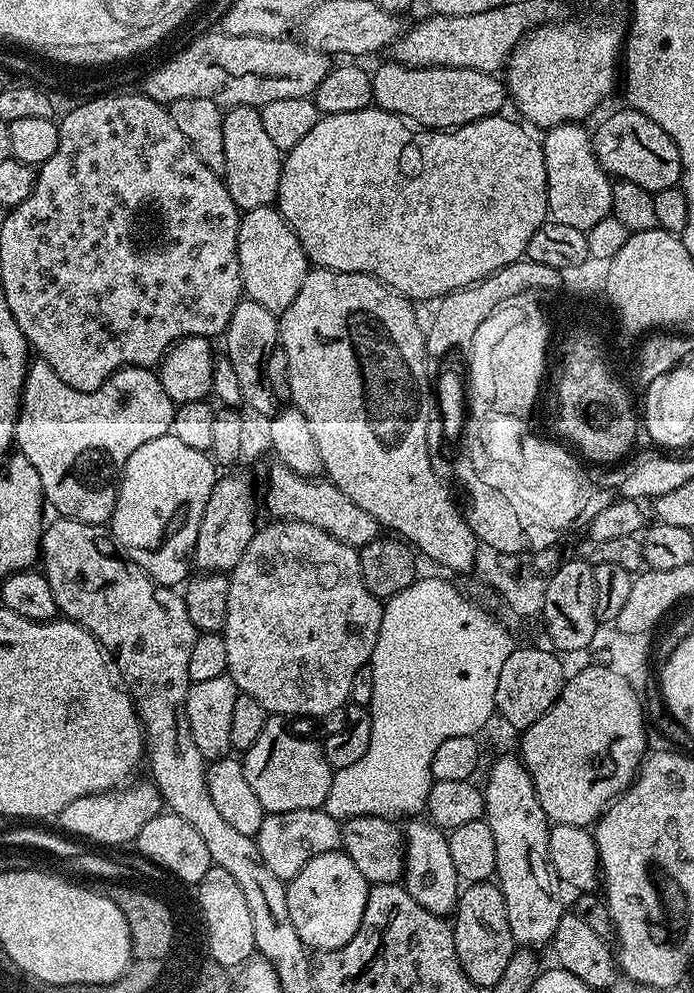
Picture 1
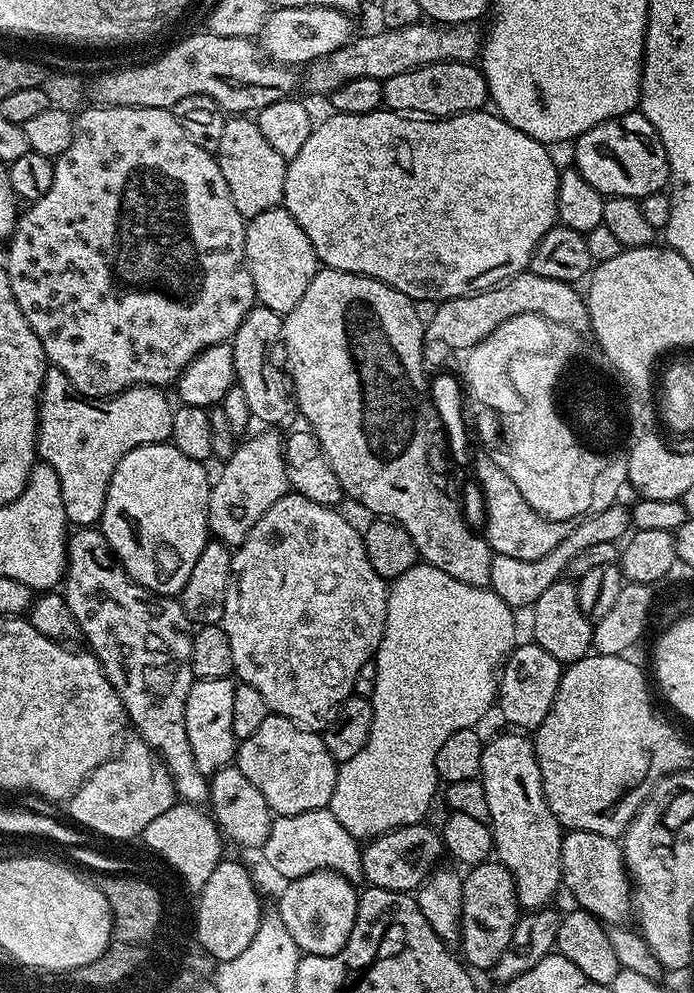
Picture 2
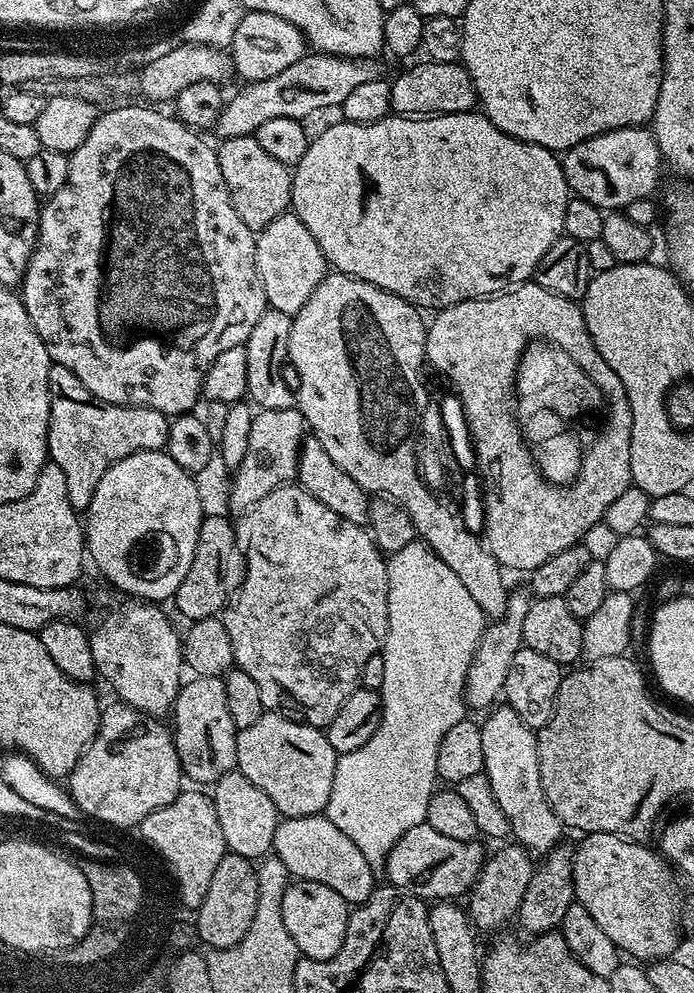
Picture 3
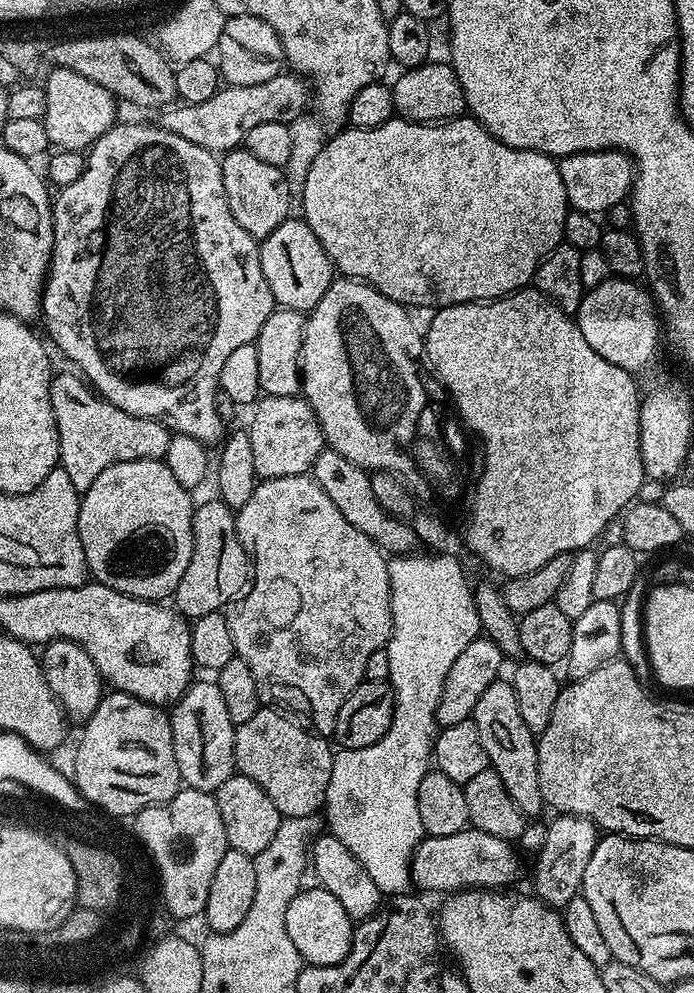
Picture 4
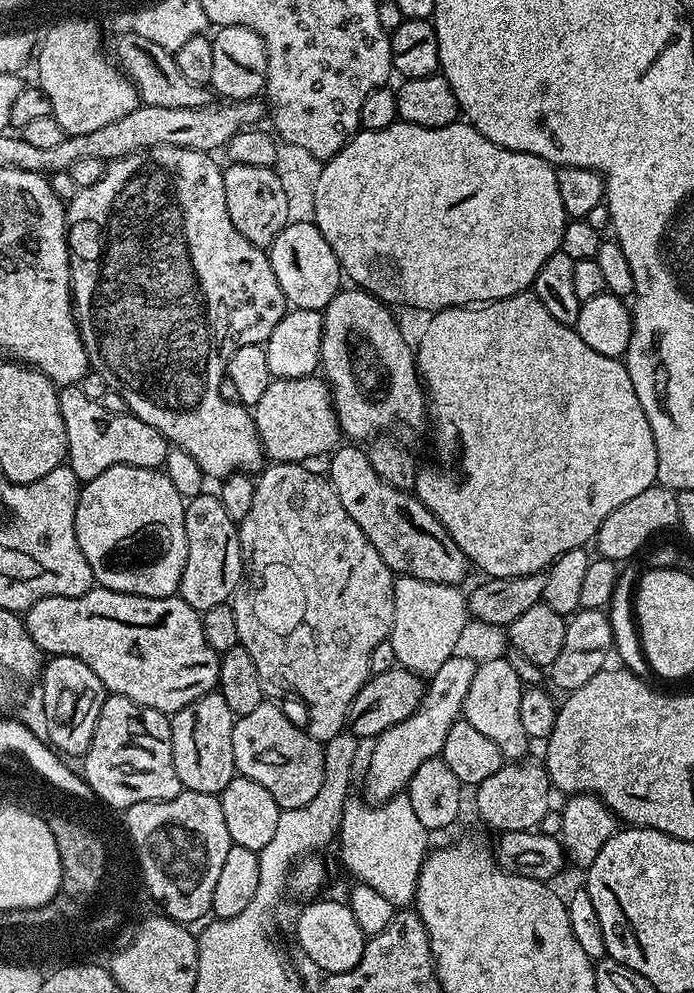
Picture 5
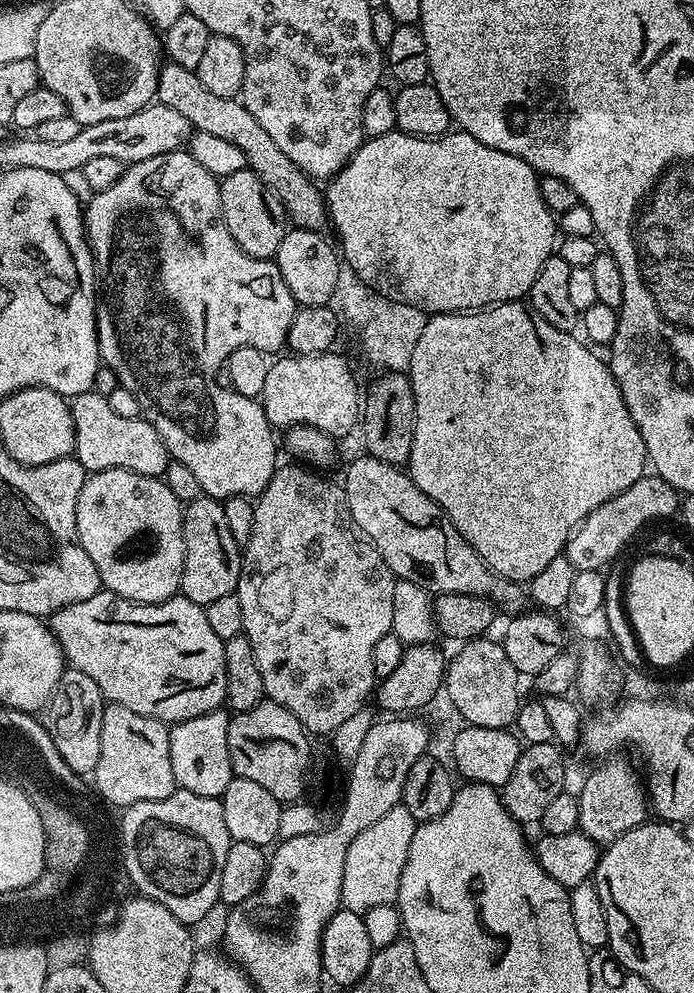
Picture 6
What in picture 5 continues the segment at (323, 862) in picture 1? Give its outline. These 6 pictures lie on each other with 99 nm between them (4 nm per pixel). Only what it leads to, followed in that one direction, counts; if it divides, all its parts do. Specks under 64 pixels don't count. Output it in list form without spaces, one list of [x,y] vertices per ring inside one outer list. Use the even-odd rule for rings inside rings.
[[[316,898],[305,903],[304,908],[296,916],[296,940],[300,943],[302,951],[308,955],[308,960],[316,968],[321,968],[321,973],[331,974],[334,972],[345,972],[354,966],[358,966],[358,958],[362,958],[366,937],[362,930],[358,930],[358,922],[354,919],[354,914],[350,906],[343,899],[324,900]]]

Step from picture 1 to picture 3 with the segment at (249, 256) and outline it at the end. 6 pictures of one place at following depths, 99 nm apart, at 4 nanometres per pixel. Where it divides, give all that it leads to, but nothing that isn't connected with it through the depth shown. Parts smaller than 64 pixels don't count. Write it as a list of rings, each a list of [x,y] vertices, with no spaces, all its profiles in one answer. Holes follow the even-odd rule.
[[[283,212],[270,226],[266,226],[256,238],[256,269],[262,282],[262,290],[268,299],[268,308],[273,312],[295,314],[306,306],[306,298],[314,294],[318,282],[326,275],[326,261],[314,234],[306,230],[295,212]]]

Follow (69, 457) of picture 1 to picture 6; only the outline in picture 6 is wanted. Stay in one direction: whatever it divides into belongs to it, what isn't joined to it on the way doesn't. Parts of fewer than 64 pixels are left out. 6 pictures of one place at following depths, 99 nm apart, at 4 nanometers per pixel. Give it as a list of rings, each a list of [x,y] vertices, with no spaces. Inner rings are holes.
[[[99,390],[83,392],[73,396],[70,403],[72,417],[74,418],[74,442],[76,443],[74,459],[83,466],[85,473],[91,474],[93,472],[105,472],[111,468],[121,468],[143,476],[163,477],[170,457],[158,430],[154,430],[154,426],[150,426],[148,420],[122,418],[111,408],[107,395],[103,391],[100,393]]]

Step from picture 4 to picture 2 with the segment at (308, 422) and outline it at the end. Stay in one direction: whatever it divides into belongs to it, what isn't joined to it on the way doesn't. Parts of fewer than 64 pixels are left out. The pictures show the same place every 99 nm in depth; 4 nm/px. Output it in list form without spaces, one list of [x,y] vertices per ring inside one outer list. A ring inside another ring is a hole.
[[[262,430],[248,441],[237,443],[234,454],[223,461],[220,477],[211,481],[212,493],[208,499],[208,531],[221,544],[238,546],[248,531],[278,502],[289,495],[290,485],[284,461],[284,442],[276,430]]]

